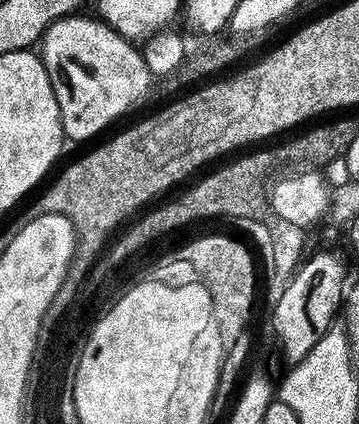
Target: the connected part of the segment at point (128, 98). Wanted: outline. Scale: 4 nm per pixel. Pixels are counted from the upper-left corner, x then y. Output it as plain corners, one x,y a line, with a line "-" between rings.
95,16
60,17
44,33
38,45
38,56
43,61
54,95
60,108
60,122
69,142
88,141
100,133
111,121
116,121
131,105
136,105
148,93
148,84
154,81
144,62
144,54
131,40

